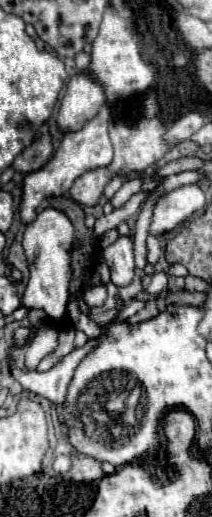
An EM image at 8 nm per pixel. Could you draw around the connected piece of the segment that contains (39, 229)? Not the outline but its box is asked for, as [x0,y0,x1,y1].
[23,207,73,321]

